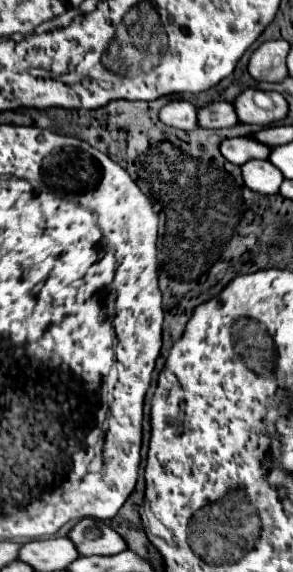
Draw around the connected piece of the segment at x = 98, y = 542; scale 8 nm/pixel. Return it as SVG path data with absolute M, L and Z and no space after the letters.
M91 517L81 519L69 533L69 539L75 541L79 555L115 555L127 549L125 539L113 531L103 521L95 521Z

